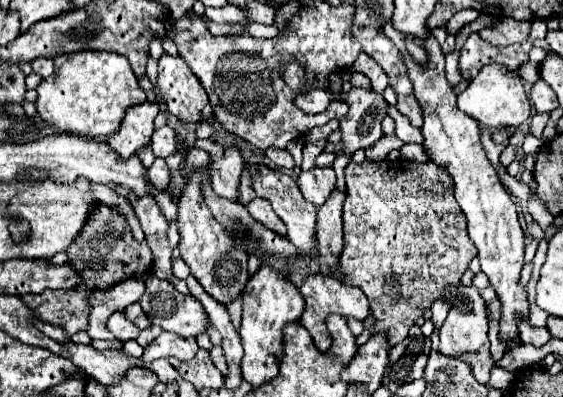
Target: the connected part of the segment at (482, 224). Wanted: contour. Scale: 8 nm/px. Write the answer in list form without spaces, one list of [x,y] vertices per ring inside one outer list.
[[[390,22],[382,24],[378,32],[390,38],[400,50],[406,74],[414,86],[414,96],[424,114],[424,126],[420,130],[424,134],[424,148],[428,158],[434,164],[444,166],[454,180],[454,196],[468,220],[468,234],[478,250],[480,268],[488,276],[488,282],[496,290],[496,296],[502,306],[498,336],[502,342],[514,340],[516,344],[520,344],[516,318],[522,316],[526,320],[530,316],[528,292],[526,286],[520,284],[520,270],[524,266],[524,232],[520,228],[516,206],[510,194],[504,190],[496,170],[492,168],[484,148],[480,146],[478,122],[458,110],[454,86],[450,86],[444,76],[444,54],[432,34],[426,40],[418,40],[418,44],[422,44],[422,48],[426,48],[426,54],[430,56],[430,64],[422,68],[422,64],[418,64],[406,50],[406,36],[402,36],[402,32],[398,32]]]

